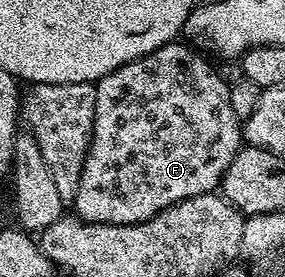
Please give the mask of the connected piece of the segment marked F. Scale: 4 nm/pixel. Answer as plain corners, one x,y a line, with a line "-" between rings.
171,43
152,51
147,57
136,59
132,63
124,63
124,67
116,67
108,75
104,75
94,85
96,91
96,107
94,108
94,126
90,132
90,146
84,159
84,167
80,171
80,183
72,202
73,212
83,221
92,223
108,223
109,225
135,225
141,221
152,219
160,211
173,205
179,205
184,199
192,199
196,195
215,192
221,186
222,176
228,171
234,156
244,144
244,129
236,111
230,106
230,85
208,62
197,48
189,44

